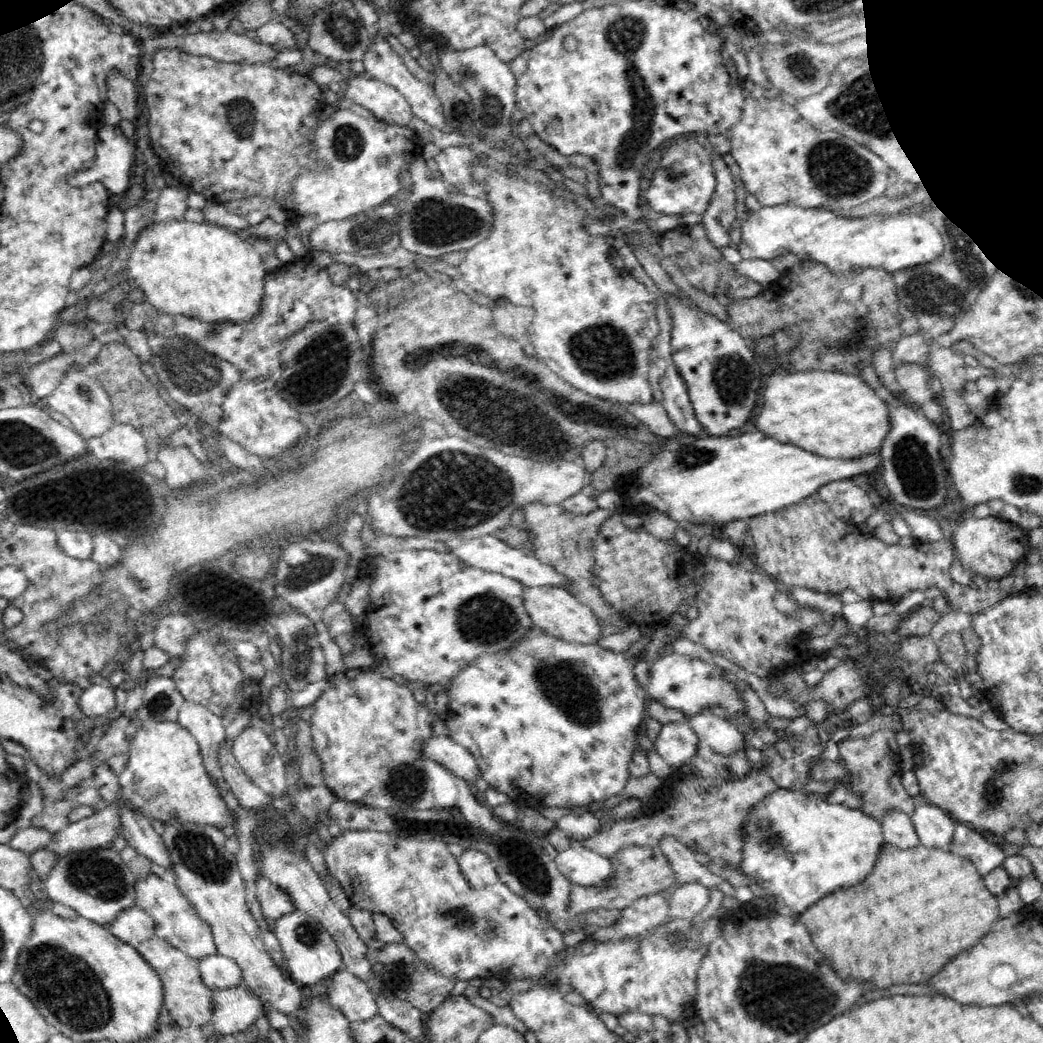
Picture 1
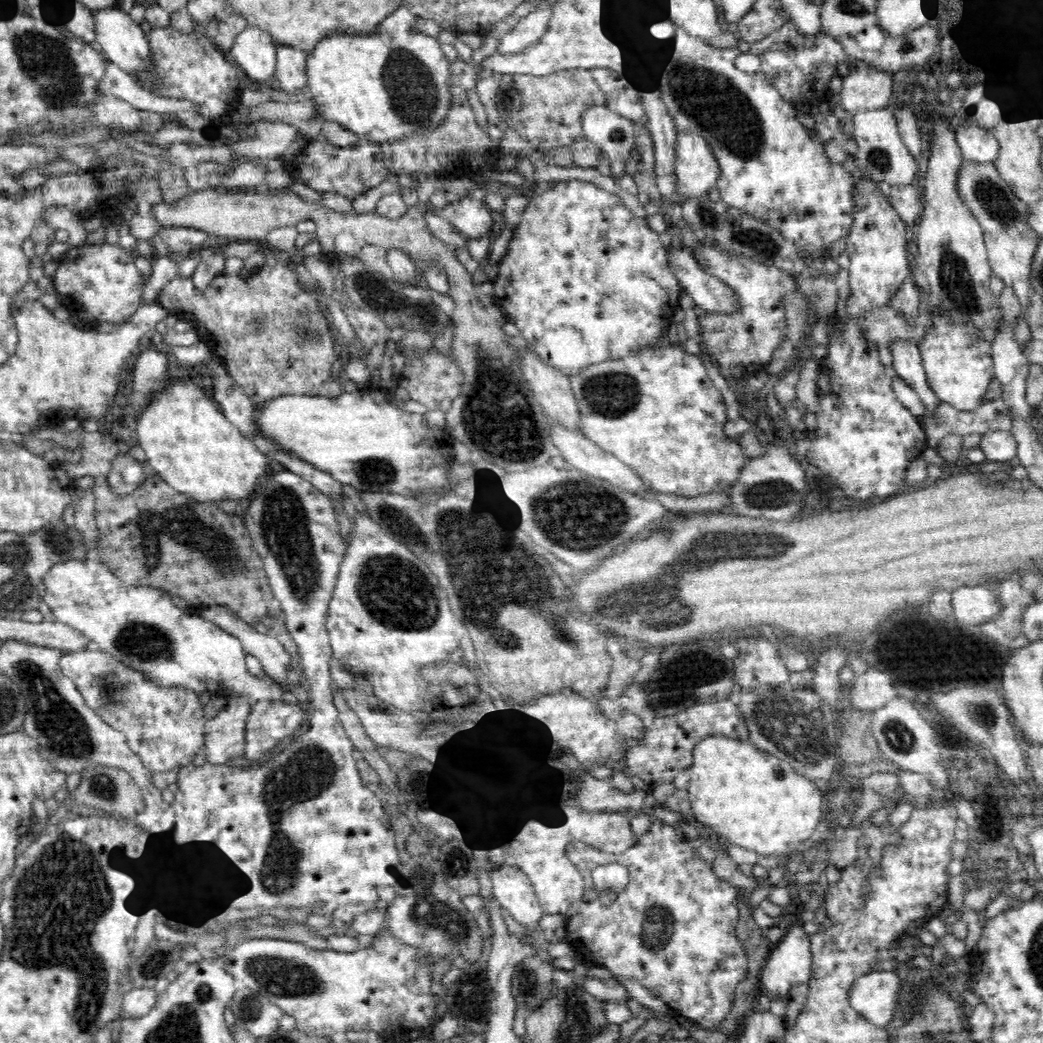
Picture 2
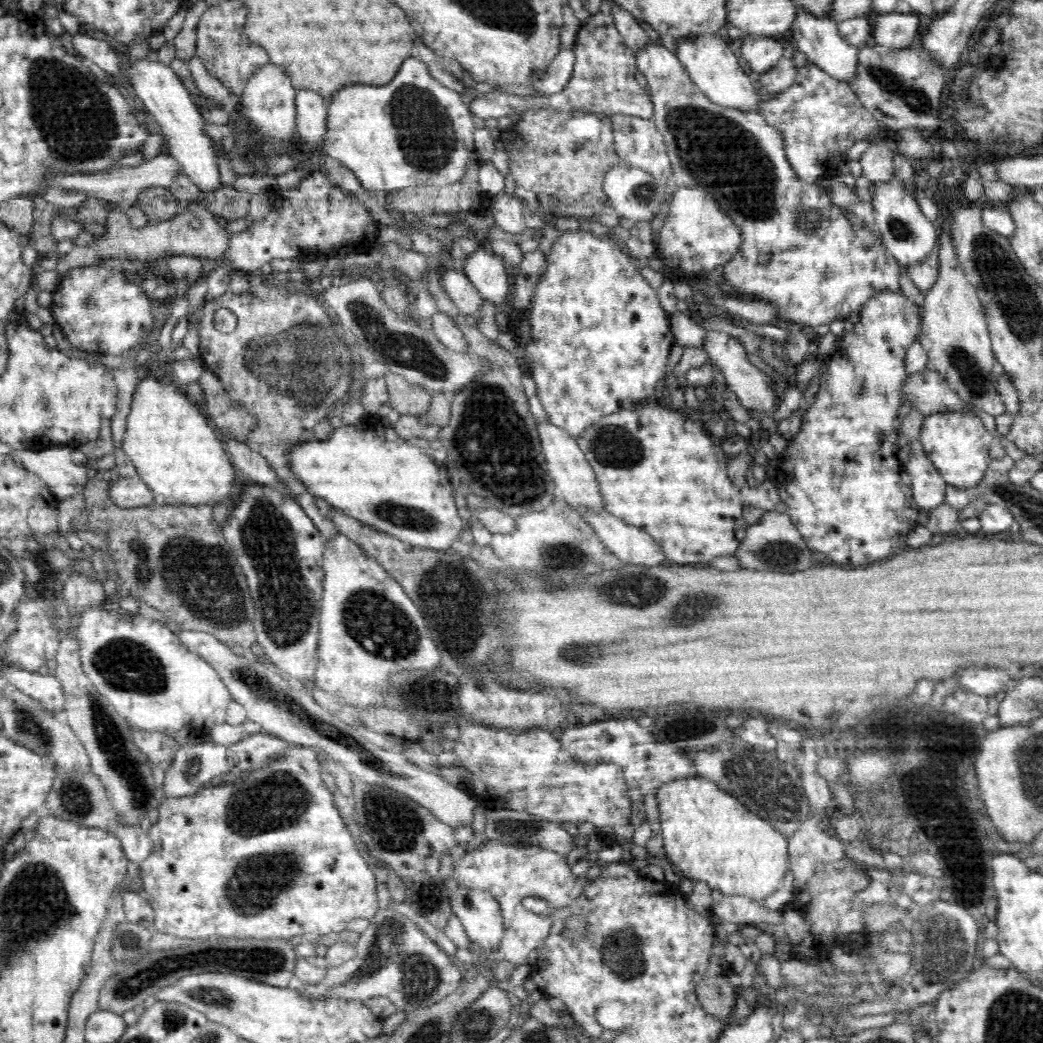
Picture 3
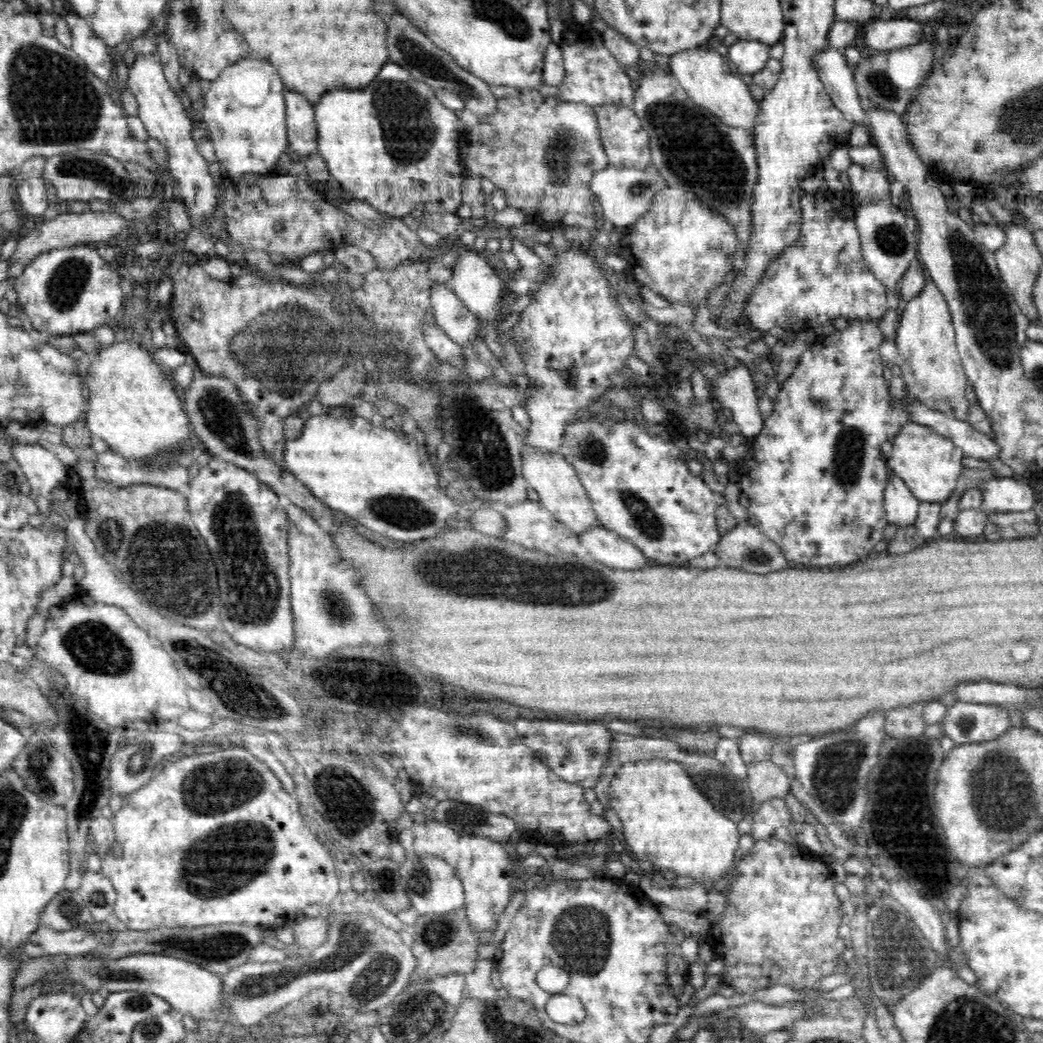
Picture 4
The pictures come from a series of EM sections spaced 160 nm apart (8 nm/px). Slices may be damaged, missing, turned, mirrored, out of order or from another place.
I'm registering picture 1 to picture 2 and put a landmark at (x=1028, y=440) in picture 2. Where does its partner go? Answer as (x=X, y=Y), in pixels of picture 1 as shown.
(x=66, y=720)

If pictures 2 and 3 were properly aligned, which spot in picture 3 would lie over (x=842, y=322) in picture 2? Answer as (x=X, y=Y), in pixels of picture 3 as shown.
(x=839, y=389)

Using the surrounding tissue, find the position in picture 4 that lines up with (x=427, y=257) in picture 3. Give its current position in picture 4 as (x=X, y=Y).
(x=401, y=252)

